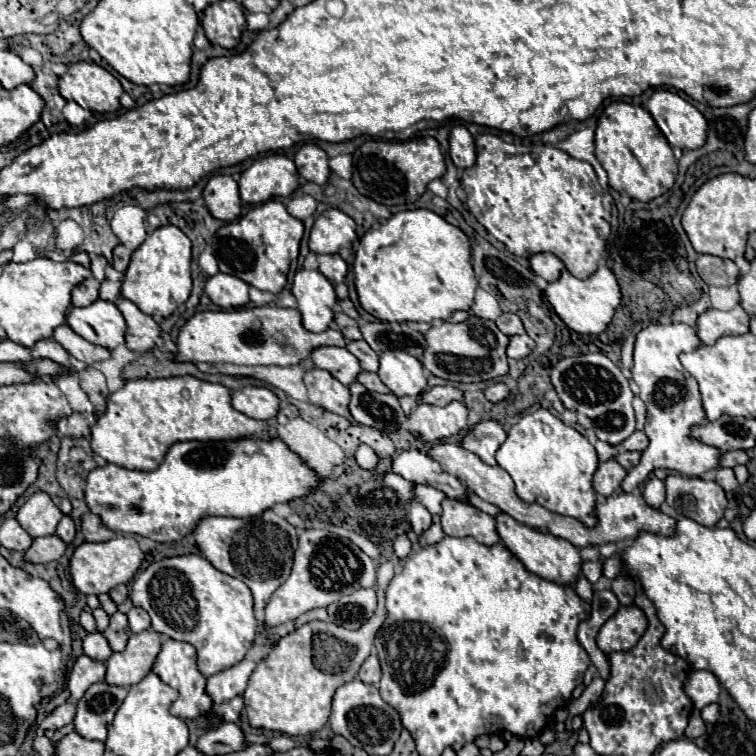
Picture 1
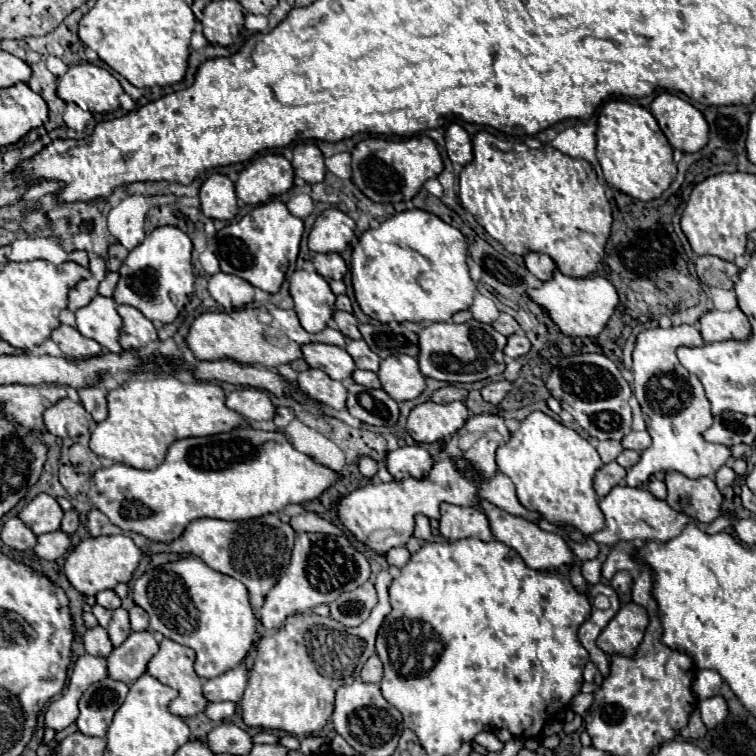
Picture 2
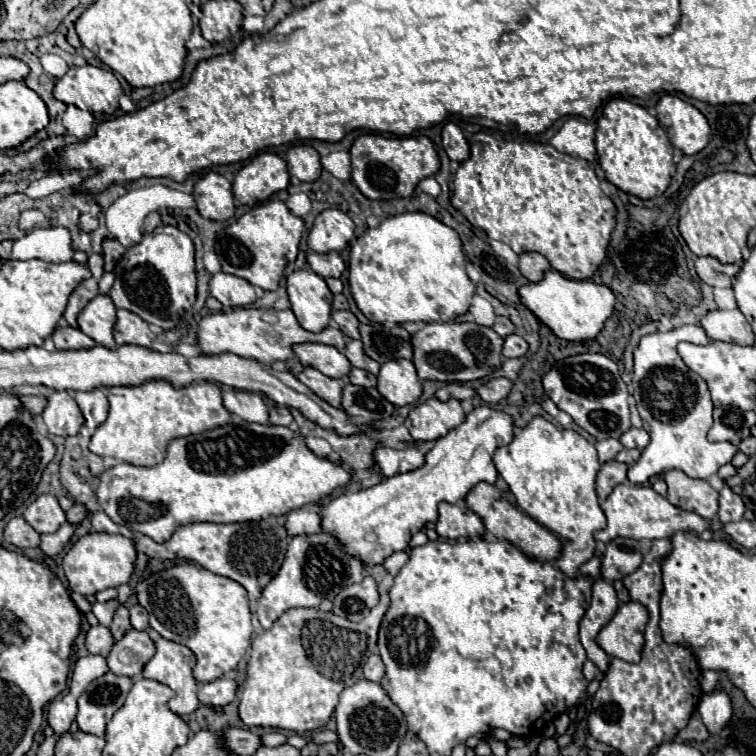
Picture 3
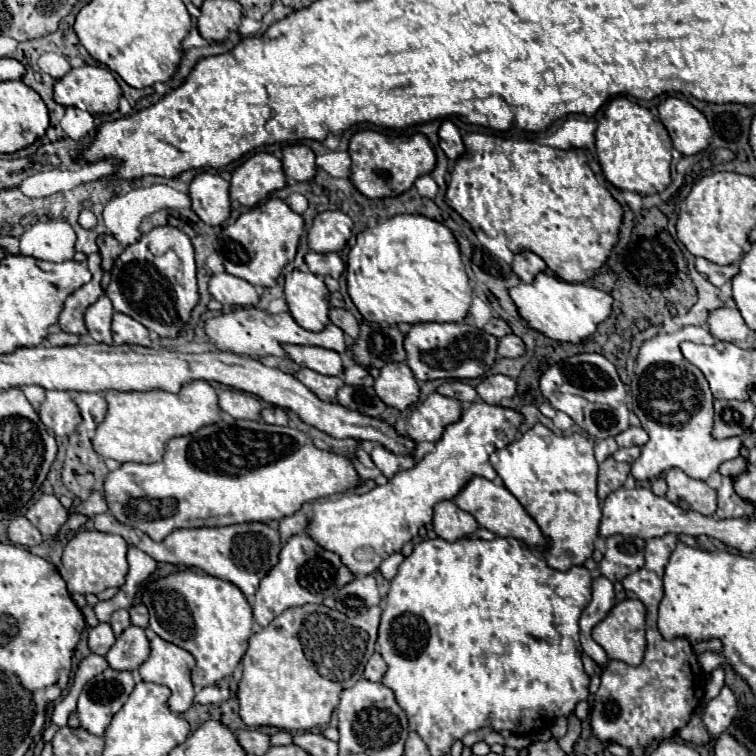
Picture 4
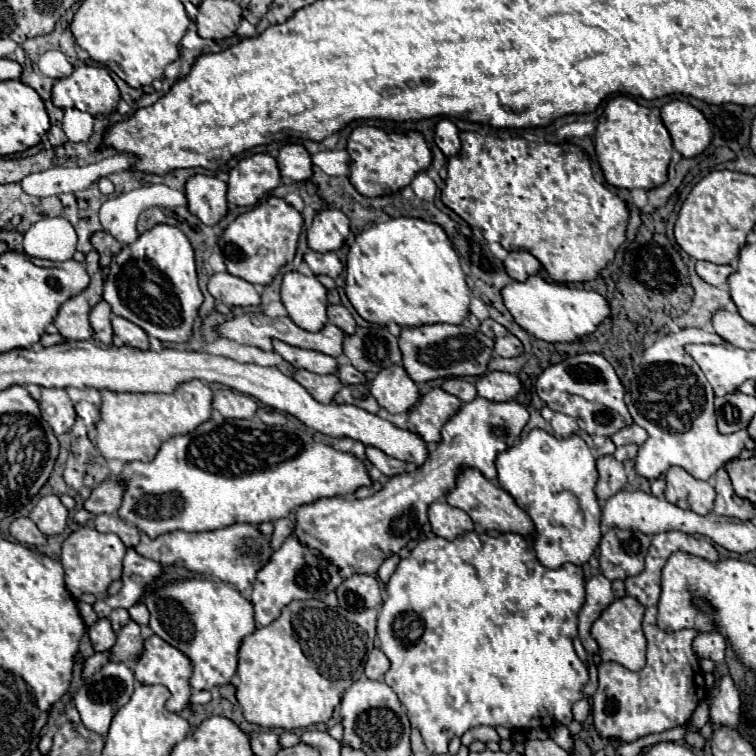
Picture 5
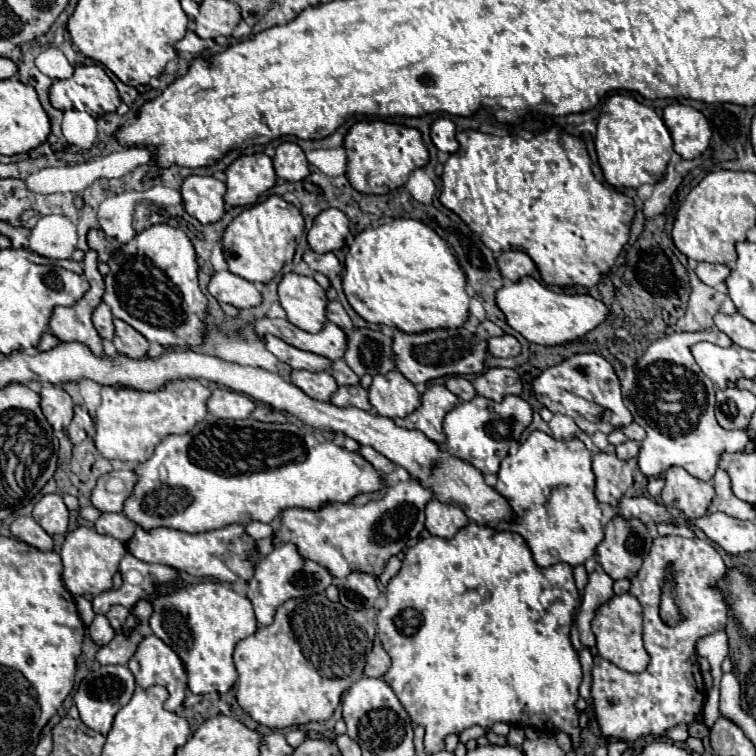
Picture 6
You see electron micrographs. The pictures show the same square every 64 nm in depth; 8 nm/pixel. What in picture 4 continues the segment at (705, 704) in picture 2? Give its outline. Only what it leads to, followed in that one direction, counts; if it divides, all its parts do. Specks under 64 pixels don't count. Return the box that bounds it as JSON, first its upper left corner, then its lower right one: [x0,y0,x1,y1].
[702,686,738,736]

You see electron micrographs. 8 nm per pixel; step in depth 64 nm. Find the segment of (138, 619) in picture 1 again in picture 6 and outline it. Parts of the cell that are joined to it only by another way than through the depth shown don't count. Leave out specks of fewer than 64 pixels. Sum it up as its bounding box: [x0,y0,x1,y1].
[132,600,152,620]

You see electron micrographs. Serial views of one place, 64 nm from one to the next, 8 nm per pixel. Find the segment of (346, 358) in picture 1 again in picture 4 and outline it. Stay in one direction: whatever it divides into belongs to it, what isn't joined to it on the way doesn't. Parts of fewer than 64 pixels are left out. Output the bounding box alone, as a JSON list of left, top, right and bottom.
[282,344,344,376]

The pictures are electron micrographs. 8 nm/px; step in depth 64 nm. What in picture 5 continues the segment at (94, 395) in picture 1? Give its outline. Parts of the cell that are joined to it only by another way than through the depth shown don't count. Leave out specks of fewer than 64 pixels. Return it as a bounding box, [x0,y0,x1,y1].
[76,400,100,424]

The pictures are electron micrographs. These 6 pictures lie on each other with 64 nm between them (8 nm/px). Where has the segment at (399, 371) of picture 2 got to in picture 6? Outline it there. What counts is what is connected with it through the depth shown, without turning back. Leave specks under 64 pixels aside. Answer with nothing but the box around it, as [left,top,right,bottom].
[368,370,420,418]

